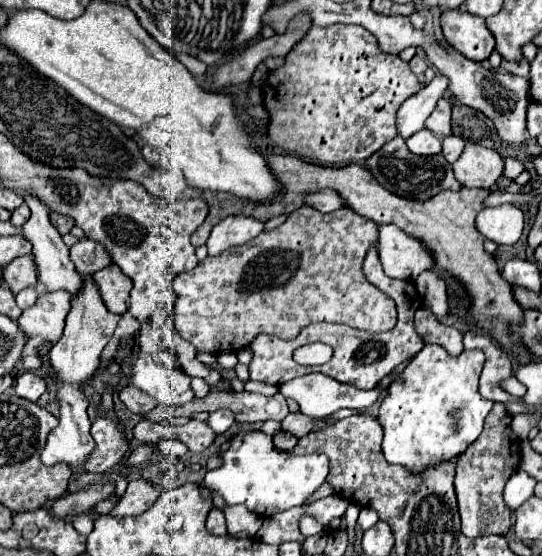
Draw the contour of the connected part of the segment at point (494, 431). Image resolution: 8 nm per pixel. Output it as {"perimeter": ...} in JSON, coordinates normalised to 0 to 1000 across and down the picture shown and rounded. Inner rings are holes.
{"perimeter":[[[910,727],[910,737],[895,752],[887,784],[851,817],[839,856],[839,885],[851,924],[851,957],[862,968],[884,968],[899,960],[935,960],[943,950],[943,917],[928,903],[928,874],[958,835],[958,788],[939,770],[943,748],[932,727]]]}

